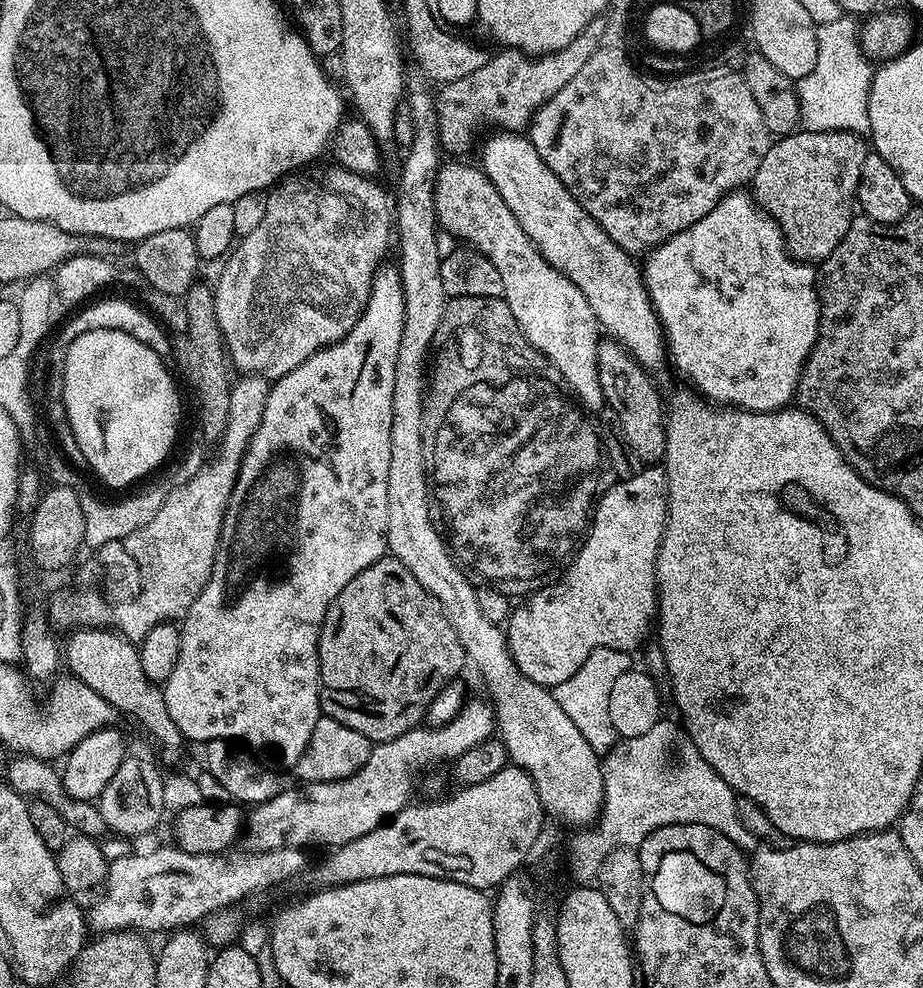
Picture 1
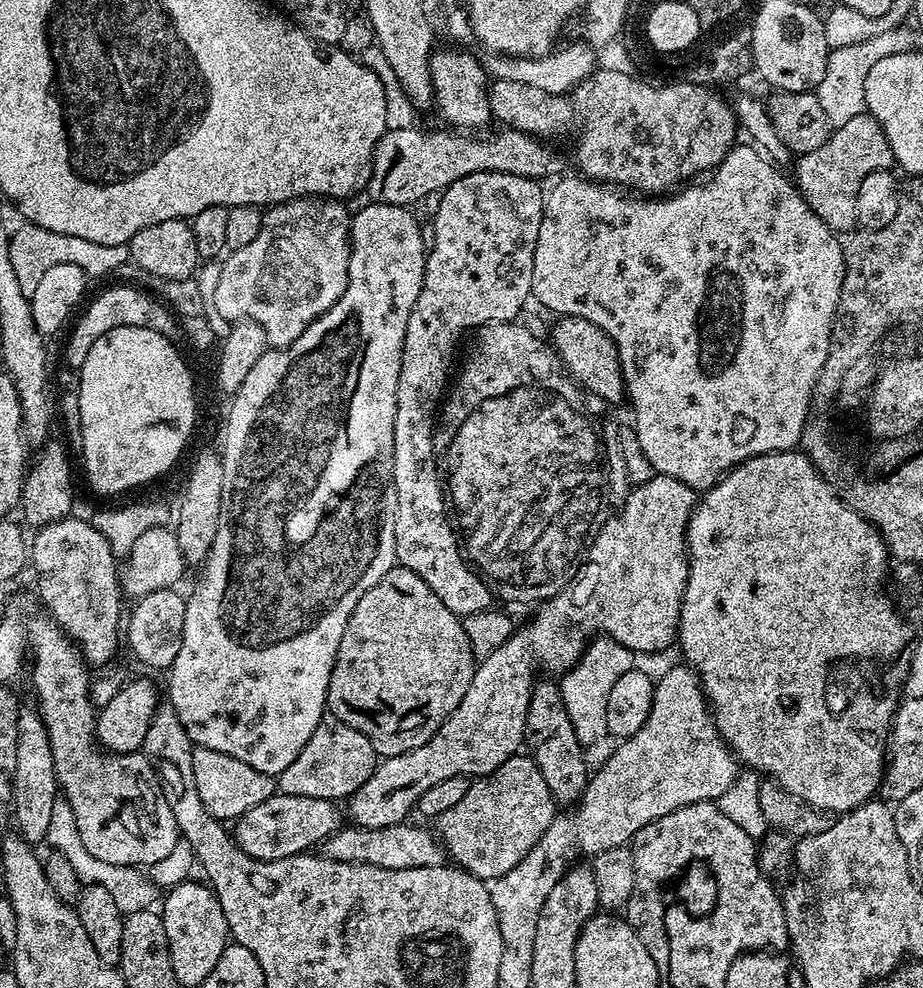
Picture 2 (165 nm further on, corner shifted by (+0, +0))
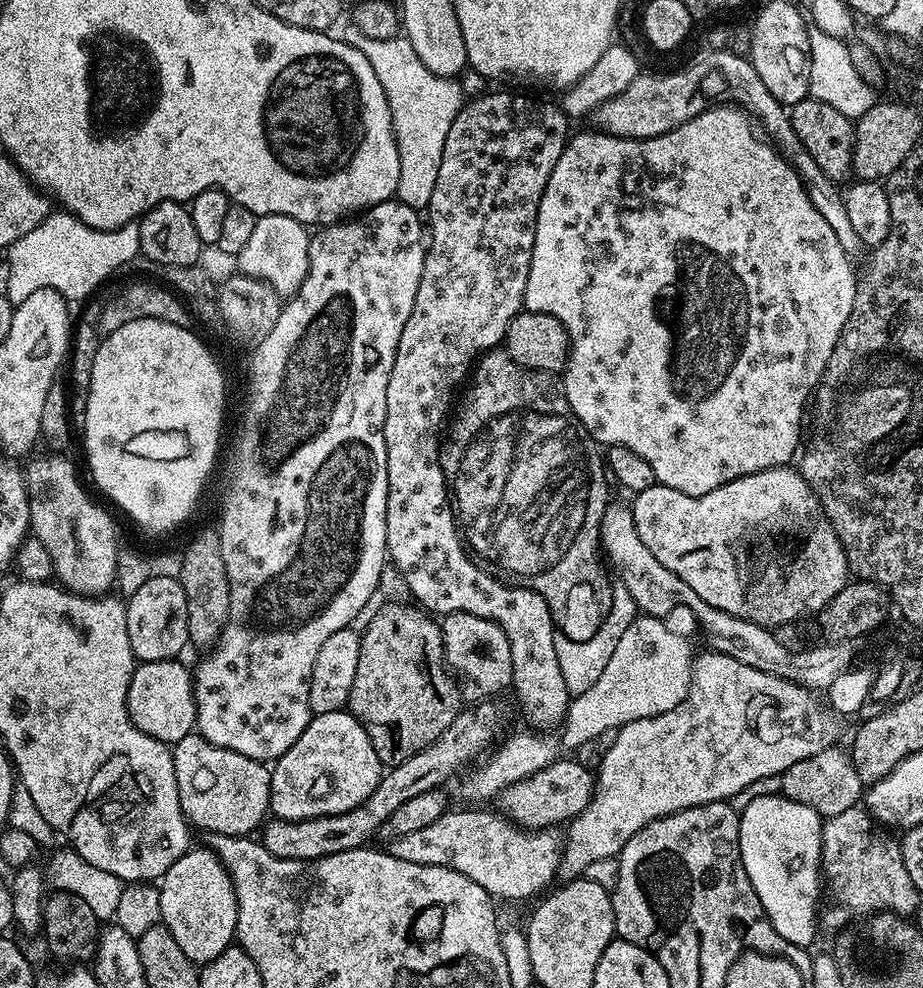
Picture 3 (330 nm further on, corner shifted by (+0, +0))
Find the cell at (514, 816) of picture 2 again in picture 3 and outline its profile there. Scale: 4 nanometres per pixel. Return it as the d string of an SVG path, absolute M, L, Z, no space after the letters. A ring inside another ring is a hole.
M561 758L550 766L538 770L506 786L498 797L499 811L521 828L535 830L567 825L590 802L594 787L593 769L576 760Z

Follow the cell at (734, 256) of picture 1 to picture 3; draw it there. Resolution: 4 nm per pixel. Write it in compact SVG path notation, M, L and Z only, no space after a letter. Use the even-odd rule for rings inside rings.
M717 106L707 108L702 114L690 118L682 126L670 130L661 136L651 136L645 140L624 140L621 136L611 136L599 130L587 130L580 132L569 139L568 145L562 150L562 158L558 158L558 166L550 174L550 182L546 182L546 190L540 199L538 206L538 218L534 230L534 250L530 258L530 278L526 278L526 294L524 295L524 308L529 312L541 312L550 314L562 322L562 326L568 332L568 365L562 373L562 387L564 397L570 406L570 410L580 420L580 425L590 433L592 439L600 446L616 445L628 447L639 457L644 458L656 475L656 483L665 484L682 494L701 496L710 494L710 490L718 490L731 480L737 480L743 476L749 476L755 472L761 472L767 468L779 468L793 463L797 455L796 447L800 444L800 423L804 420L804 407L809 407L810 397L815 393L820 379L824 377L826 366L830 362L830 354L834 354L834 346L850 318L850 310L854 306L854 294L856 293L857 273L852 272L853 261L842 250L842 242L834 234L834 230L814 210L814 202L810 202L810 194L806 194L804 183L800 173L793 168L792 163L776 151L775 147L767 139L758 137L752 133L753 125L749 117L741 109L735 106Z

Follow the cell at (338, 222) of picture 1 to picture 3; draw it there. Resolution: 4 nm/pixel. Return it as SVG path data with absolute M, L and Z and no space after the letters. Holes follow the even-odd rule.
M270 214L257 219L252 237L242 246L239 271L269 284L282 298L290 298L299 289L308 273L308 241L310 232L305 225L282 214Z

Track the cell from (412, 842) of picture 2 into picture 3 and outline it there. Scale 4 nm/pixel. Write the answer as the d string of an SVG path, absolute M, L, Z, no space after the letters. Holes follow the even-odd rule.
M449 810L438 818L438 822L430 822L423 830L413 830L410 834L402 834L402 838L391 841L386 850L394 858L402 858L402 862L418 862L426 866L446 866L450 870L458 870L458 874L466 874L470 882L478 882L482 890L486 890L493 898L501 896L504 900L522 900L540 891L552 878L557 877L562 851L562 836L555 827L529 830L508 819L499 811L493 812L455 812Z

